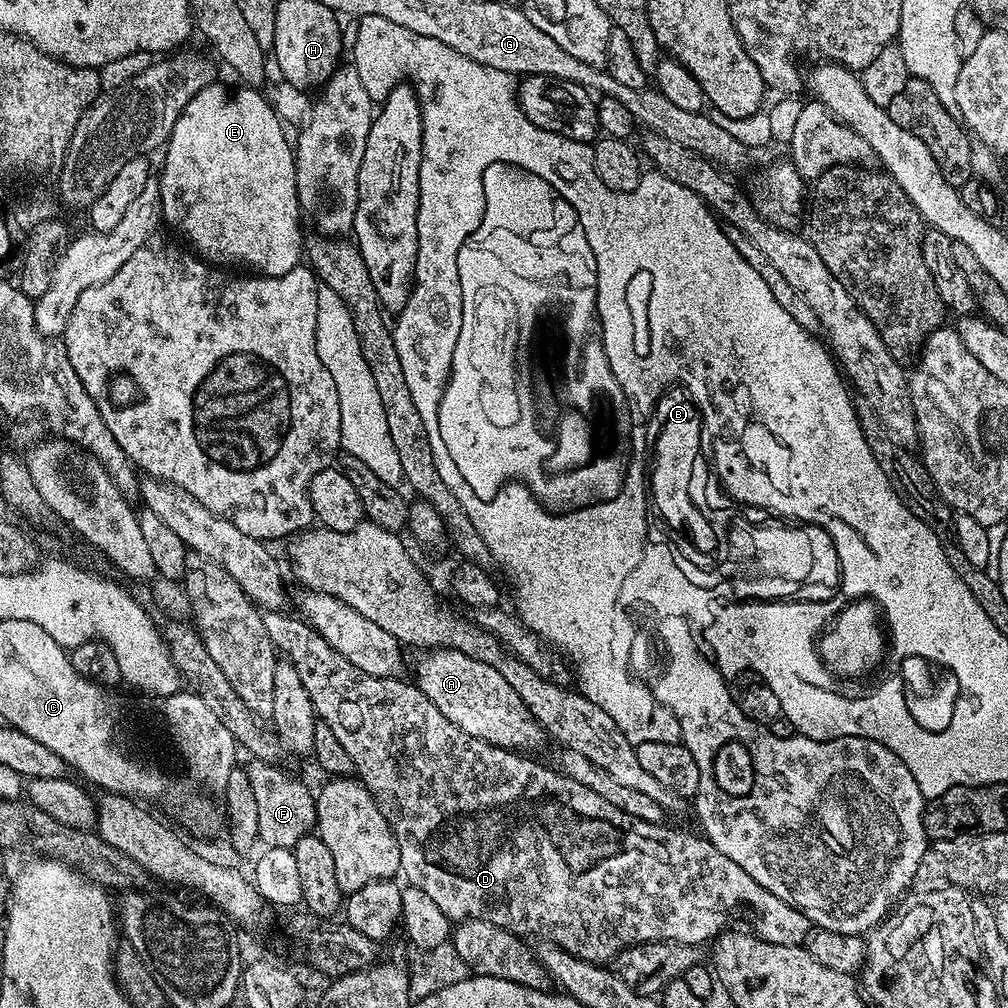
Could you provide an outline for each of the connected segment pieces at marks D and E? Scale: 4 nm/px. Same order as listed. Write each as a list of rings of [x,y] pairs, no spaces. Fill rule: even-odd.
[[[268,610],[263,613],[266,634],[273,648],[292,665],[297,678],[306,688],[306,694],[310,694],[310,702],[314,706],[318,719],[330,726],[330,731],[338,738],[342,750],[350,754],[350,762],[354,762],[356,767],[355,775],[374,798],[378,810],[382,810],[382,814],[388,819],[388,825],[391,826],[398,842],[400,872],[408,879],[405,881],[411,887],[423,890],[442,909],[442,914],[446,914],[449,920],[490,922],[508,932],[515,932],[521,938],[532,936],[531,938],[549,940],[562,946],[562,950],[574,954],[578,959],[589,960],[591,964],[601,966],[615,960],[622,949],[629,948],[632,944],[673,940],[683,944],[704,946],[704,943],[707,945],[721,932],[736,925],[747,926],[755,935],[778,946],[805,943],[810,921],[804,917],[802,910],[782,902],[777,895],[770,894],[769,890],[754,882],[754,879],[746,874],[746,870],[742,870],[733,859],[726,858],[726,855],[703,835],[695,836],[694,833],[683,832],[680,828],[667,828],[667,823],[664,822],[657,824],[642,822],[642,818],[634,818],[618,810],[618,806],[610,806],[610,802],[606,802],[602,794],[594,794],[594,790],[582,786],[582,782],[574,782],[574,778],[565,776],[554,768],[553,770],[543,768],[536,761],[527,760],[524,757],[527,755],[519,751],[499,748],[482,738],[474,738],[466,734],[466,730],[454,726],[454,722],[450,722],[450,718],[446,718],[446,714],[442,714],[442,710],[438,710],[438,706],[434,706],[434,702],[430,702],[430,698],[426,698],[426,694],[422,694],[415,683],[408,681],[407,684],[404,678],[375,677],[373,674],[363,673],[357,666],[347,661],[338,650],[332,649],[326,640],[308,625],[307,620],[299,615],[287,616],[286,613],[287,611],[284,610]]]
[[[210,83],[201,92],[194,94],[194,98],[190,98],[188,105],[180,111],[180,117],[174,122],[174,128],[168,135],[168,143],[162,152],[162,155],[164,155],[164,169],[160,172],[160,192],[158,191],[162,220],[165,225],[169,224],[170,227],[177,228],[189,240],[187,243],[205,261],[211,262],[213,265],[232,266],[228,264],[237,264],[240,267],[237,269],[247,270],[252,274],[281,276],[298,267],[302,260],[302,253],[306,248],[305,233],[300,233],[302,213],[298,202],[294,148],[290,143],[290,136],[288,140],[287,134],[284,133],[286,131],[285,125],[276,116],[275,110],[269,104],[263,91],[260,92],[260,90],[252,86],[227,88],[226,85],[220,83]]]

